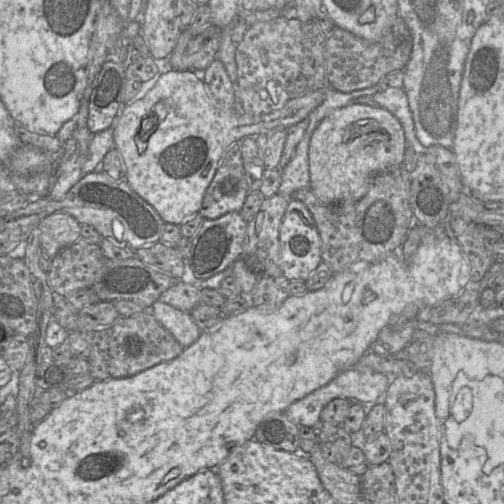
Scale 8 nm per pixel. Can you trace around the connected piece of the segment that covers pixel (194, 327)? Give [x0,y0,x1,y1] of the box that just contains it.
[150,300,202,348]

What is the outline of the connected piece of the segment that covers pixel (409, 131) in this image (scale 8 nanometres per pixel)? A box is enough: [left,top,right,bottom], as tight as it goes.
[371,88,423,152]

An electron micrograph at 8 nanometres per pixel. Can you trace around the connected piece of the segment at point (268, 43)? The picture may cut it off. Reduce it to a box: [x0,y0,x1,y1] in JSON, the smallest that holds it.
[235,16,303,114]

